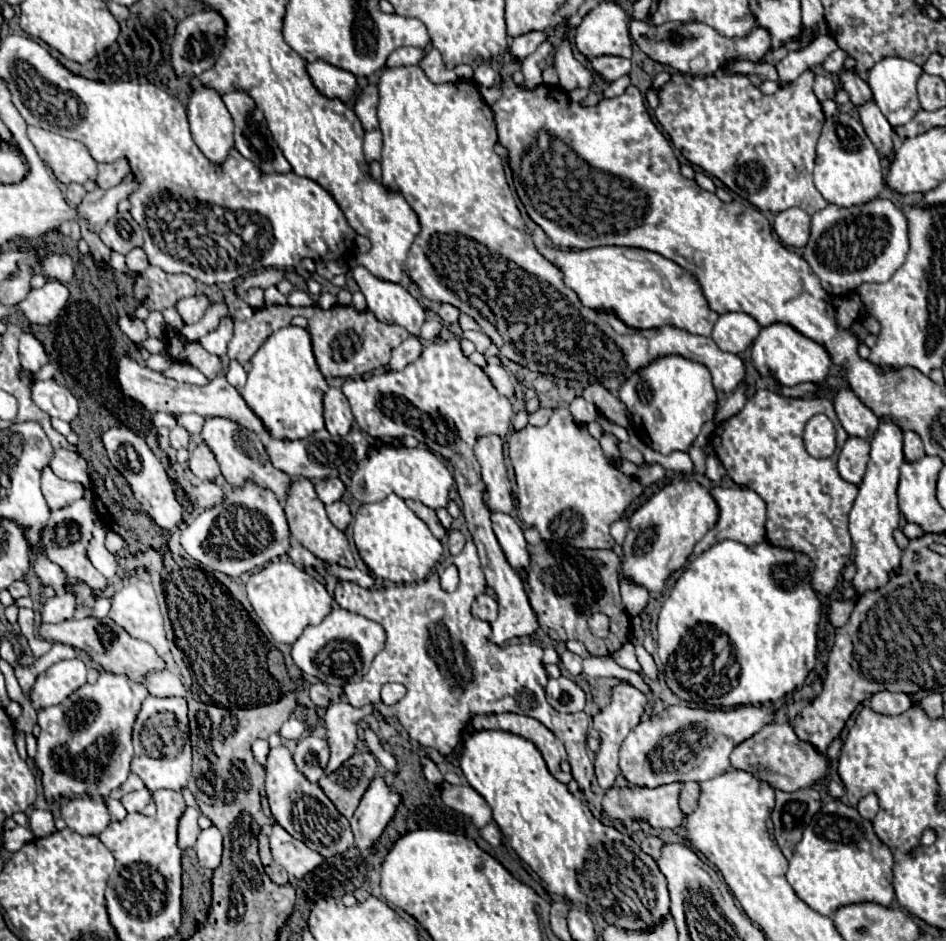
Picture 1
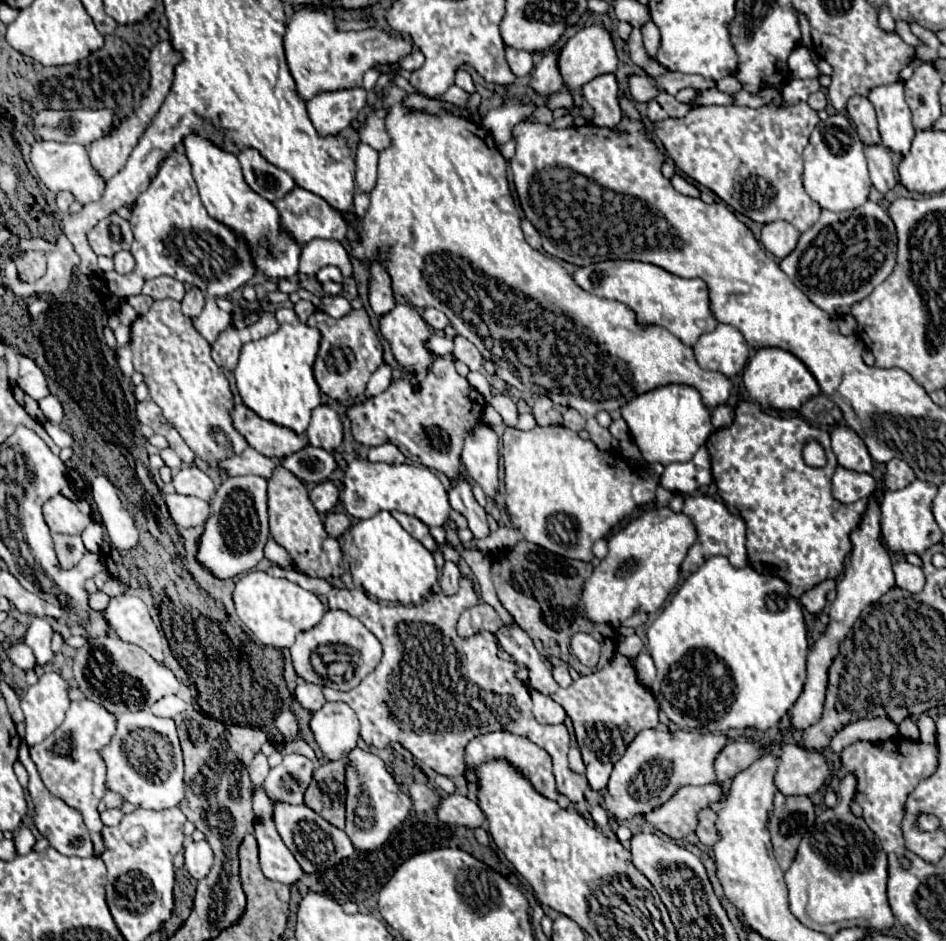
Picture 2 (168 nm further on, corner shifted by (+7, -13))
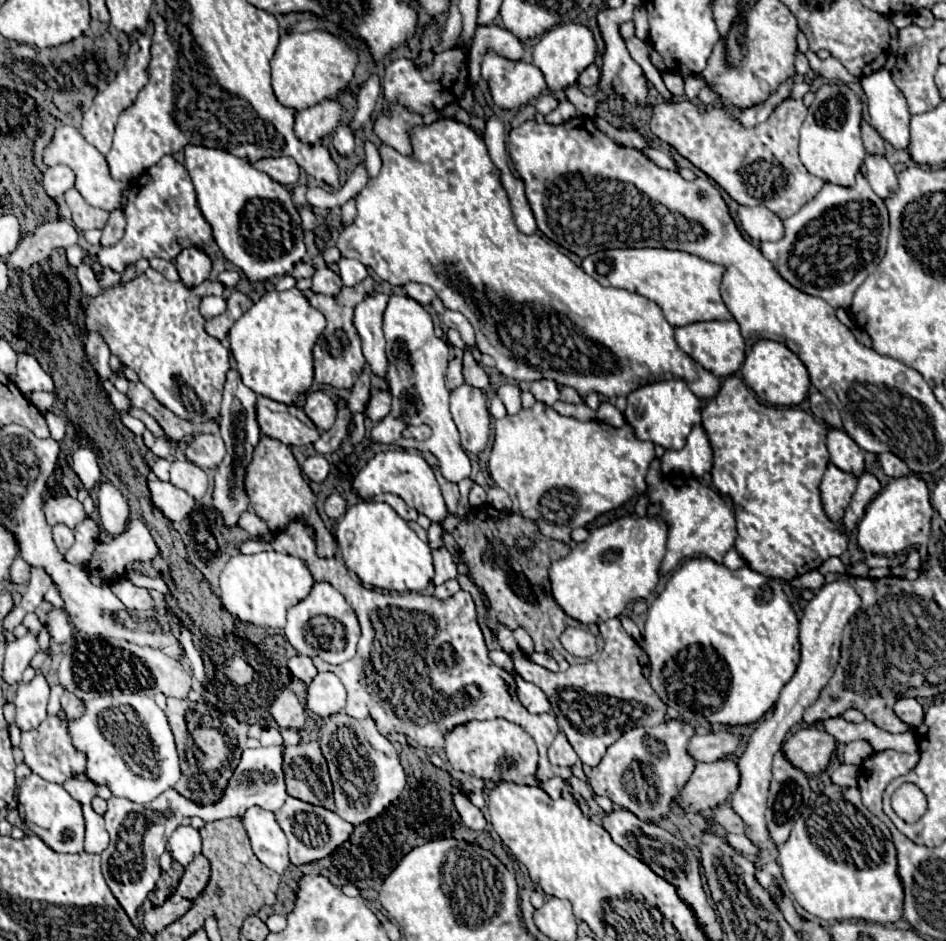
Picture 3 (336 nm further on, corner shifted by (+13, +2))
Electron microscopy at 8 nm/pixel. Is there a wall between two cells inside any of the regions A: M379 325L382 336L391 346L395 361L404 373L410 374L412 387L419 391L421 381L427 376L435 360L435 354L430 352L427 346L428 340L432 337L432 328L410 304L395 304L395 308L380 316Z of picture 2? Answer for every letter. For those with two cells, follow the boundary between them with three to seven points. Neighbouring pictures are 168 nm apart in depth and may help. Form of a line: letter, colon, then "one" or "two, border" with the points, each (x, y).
A: one

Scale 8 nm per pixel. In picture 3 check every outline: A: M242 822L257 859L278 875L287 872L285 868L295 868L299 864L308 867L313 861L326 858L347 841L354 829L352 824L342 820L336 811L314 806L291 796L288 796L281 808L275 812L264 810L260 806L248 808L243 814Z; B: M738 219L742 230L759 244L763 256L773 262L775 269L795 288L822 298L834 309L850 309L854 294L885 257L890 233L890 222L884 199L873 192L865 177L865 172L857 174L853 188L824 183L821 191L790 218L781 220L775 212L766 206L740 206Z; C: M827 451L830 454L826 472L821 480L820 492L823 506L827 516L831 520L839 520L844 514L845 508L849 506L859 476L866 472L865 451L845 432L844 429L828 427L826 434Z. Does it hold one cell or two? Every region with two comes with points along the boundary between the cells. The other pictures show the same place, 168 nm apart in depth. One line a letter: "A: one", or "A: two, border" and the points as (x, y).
A: two, border (274, 812), (275, 821), (287, 841), (287, 854), (291, 866)
B: two, border (784, 220), (784, 234), (778, 240), (765, 240), (759, 244)
C: two, border (830, 463), (834, 463), (844, 471), (851, 471), (858, 477)

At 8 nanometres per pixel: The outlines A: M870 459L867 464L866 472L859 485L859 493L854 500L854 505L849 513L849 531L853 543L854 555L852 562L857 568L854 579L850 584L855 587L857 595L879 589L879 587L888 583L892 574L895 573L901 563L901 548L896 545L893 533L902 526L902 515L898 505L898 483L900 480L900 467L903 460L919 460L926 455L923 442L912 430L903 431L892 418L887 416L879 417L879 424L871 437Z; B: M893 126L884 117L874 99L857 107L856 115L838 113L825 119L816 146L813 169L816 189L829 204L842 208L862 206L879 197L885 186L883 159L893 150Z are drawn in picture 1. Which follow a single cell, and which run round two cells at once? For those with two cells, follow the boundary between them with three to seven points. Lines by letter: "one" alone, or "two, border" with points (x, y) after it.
A: two, border (903, 431), (902, 451), (905, 458)
B: two, border (856, 115), (865, 134), (882, 159)

